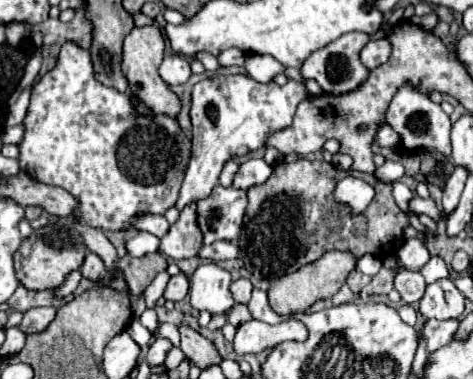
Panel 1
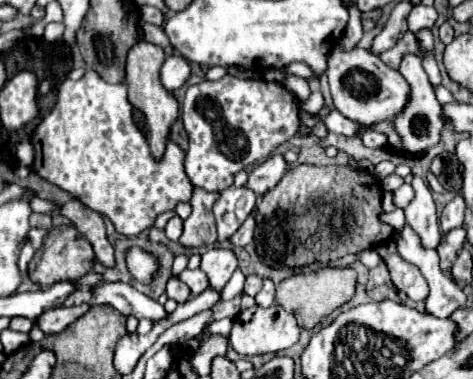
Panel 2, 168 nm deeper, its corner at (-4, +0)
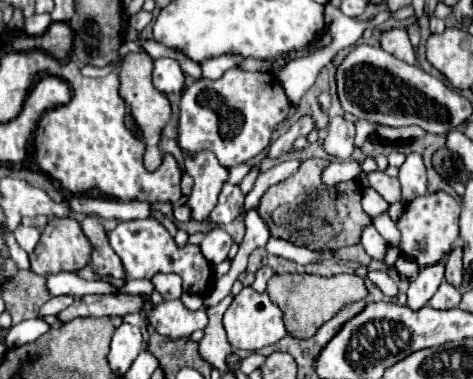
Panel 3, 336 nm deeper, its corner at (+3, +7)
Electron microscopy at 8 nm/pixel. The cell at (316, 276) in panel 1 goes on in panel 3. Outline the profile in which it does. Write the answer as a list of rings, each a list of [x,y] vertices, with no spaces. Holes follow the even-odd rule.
[[[273,274],[267,284],[267,294],[283,310],[287,332],[295,338],[311,338],[319,326],[331,320],[345,304],[365,298],[367,290],[363,278],[357,274],[337,274],[329,278],[315,274]]]

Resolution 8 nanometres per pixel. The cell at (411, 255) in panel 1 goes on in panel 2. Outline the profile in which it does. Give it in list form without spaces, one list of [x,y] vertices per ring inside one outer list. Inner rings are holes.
[[[418,175],[412,179],[412,187],[416,191],[410,205],[404,209],[406,221],[412,225],[412,229],[420,235],[424,247],[436,247],[442,239],[438,229],[438,217],[436,217],[436,205],[430,193],[430,187],[426,181]]]

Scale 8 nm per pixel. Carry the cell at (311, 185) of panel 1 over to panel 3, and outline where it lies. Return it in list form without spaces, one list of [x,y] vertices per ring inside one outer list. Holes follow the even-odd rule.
[[[323,158],[303,160],[295,174],[271,186],[263,194],[259,202],[259,216],[265,220],[273,238],[281,238],[281,240],[293,242],[295,246],[307,246],[315,250],[345,248],[345,246],[359,244],[361,232],[369,224],[373,224],[373,220],[361,208],[363,188],[357,180],[327,186],[327,204],[325,204],[325,182],[321,180],[321,174],[323,174],[323,168],[327,166],[329,166],[329,160],[323,160]],[[345,196],[347,196],[347,204],[343,208]]]

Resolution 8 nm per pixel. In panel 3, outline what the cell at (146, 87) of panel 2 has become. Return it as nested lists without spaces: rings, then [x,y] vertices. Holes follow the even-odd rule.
[[[129,52],[129,54],[125,54],[125,58],[121,62],[121,68],[119,68],[119,80],[121,80],[119,94],[125,100],[125,104],[131,108],[131,114],[133,114],[137,126],[141,128],[141,136],[143,136],[143,142],[147,146],[147,150],[145,150],[145,168],[153,172],[161,164],[159,138],[161,138],[161,130],[165,128],[165,124],[171,118],[171,106],[169,106],[167,96],[161,94],[151,84],[151,72],[153,72],[153,60],[147,52]]]

